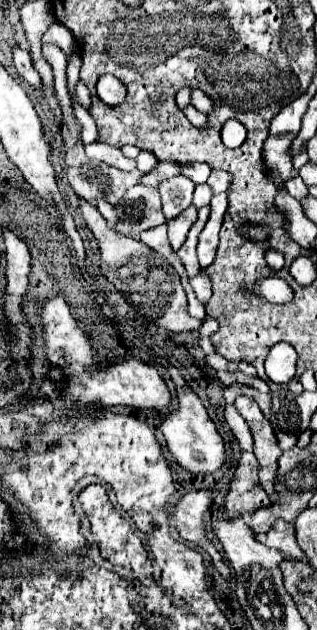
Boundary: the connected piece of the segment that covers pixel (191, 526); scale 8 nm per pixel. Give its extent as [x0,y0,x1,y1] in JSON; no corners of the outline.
[173,489,231,579]

